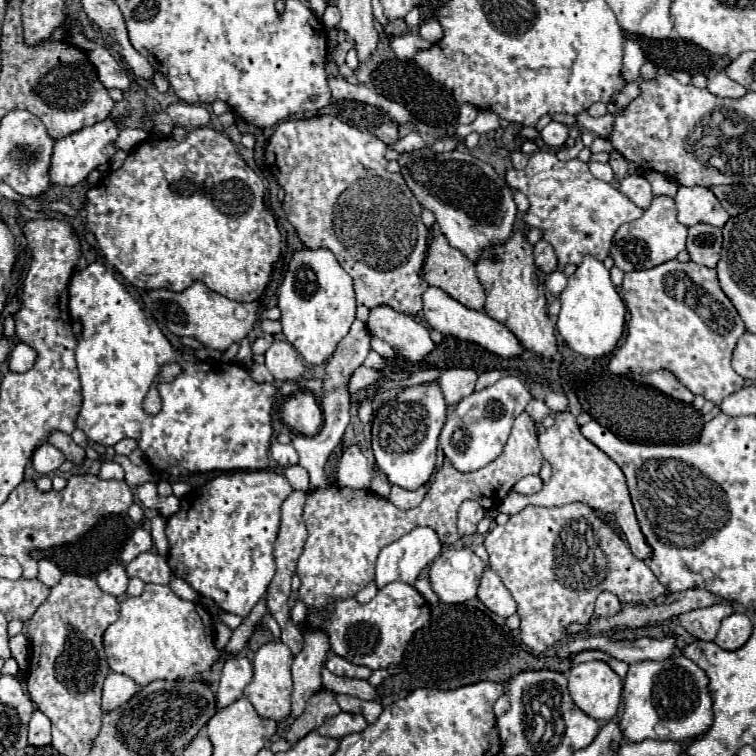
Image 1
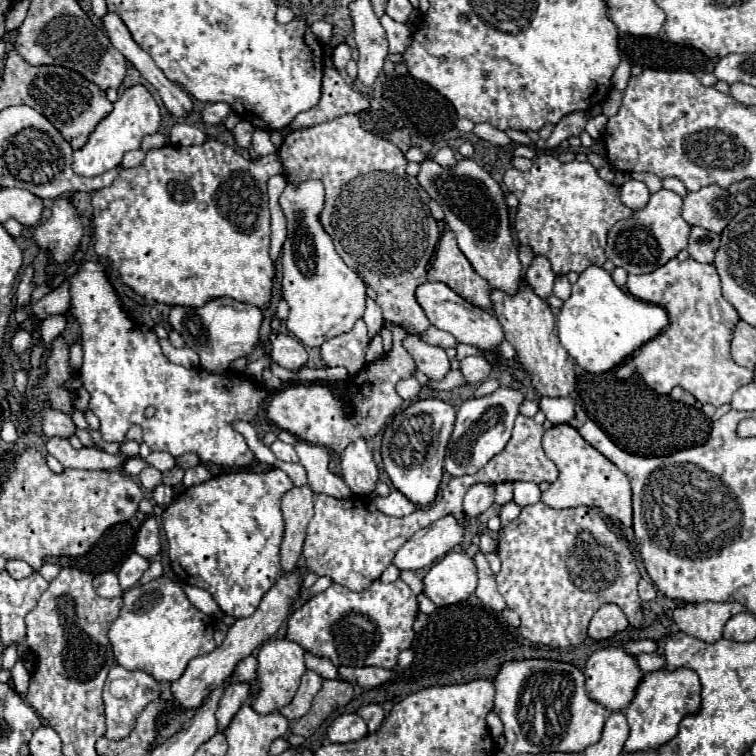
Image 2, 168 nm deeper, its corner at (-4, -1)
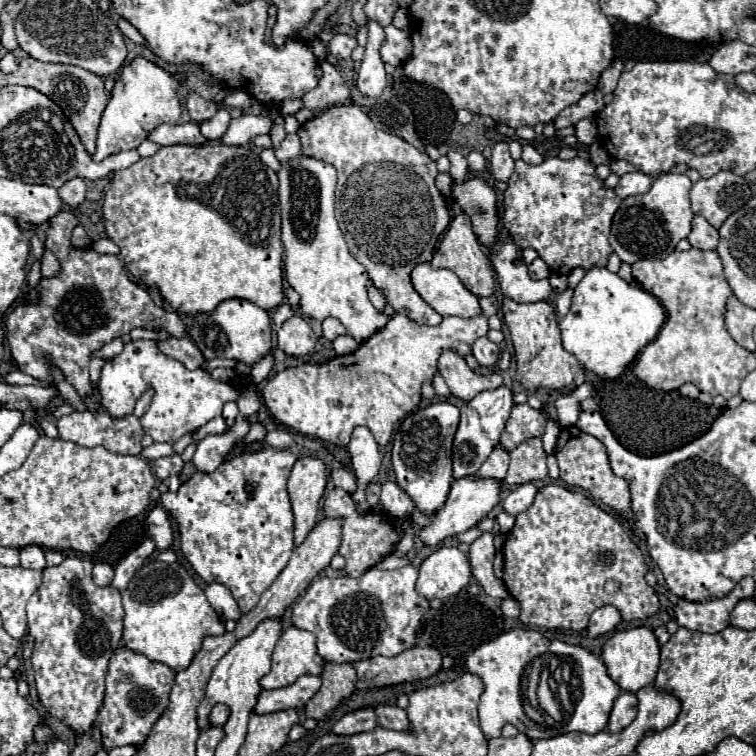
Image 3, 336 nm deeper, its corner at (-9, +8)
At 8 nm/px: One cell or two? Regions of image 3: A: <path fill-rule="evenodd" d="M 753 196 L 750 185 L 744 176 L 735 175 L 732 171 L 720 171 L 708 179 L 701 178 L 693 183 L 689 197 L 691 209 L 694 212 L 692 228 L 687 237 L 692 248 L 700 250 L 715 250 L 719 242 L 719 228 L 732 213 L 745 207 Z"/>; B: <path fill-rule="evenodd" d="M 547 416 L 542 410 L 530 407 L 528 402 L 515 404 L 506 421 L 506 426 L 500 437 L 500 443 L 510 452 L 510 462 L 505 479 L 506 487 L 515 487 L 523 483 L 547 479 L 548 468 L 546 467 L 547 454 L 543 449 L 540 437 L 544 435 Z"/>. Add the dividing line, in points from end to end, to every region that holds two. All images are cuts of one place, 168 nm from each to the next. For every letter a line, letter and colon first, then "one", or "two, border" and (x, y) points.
A: two, border (695, 216), (697, 214), (703, 216), (718, 230)
B: two, border (539, 438), (536, 436), (528, 437), (522, 440), (510, 452)

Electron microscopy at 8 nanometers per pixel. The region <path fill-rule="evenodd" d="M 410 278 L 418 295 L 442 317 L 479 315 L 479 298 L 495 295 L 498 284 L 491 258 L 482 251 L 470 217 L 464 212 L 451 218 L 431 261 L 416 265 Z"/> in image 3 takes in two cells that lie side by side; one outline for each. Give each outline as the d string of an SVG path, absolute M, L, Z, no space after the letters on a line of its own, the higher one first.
M464 212L451 218L451 223L443 232L437 250L435 250L429 263L434 269L444 268L454 271L462 281L462 285L478 298L495 295L498 282L491 258L486 257L484 251L482 251L481 244L474 234L470 217Z
M419 263L410 273L415 291L442 317L479 315L479 298L470 293L454 271Z

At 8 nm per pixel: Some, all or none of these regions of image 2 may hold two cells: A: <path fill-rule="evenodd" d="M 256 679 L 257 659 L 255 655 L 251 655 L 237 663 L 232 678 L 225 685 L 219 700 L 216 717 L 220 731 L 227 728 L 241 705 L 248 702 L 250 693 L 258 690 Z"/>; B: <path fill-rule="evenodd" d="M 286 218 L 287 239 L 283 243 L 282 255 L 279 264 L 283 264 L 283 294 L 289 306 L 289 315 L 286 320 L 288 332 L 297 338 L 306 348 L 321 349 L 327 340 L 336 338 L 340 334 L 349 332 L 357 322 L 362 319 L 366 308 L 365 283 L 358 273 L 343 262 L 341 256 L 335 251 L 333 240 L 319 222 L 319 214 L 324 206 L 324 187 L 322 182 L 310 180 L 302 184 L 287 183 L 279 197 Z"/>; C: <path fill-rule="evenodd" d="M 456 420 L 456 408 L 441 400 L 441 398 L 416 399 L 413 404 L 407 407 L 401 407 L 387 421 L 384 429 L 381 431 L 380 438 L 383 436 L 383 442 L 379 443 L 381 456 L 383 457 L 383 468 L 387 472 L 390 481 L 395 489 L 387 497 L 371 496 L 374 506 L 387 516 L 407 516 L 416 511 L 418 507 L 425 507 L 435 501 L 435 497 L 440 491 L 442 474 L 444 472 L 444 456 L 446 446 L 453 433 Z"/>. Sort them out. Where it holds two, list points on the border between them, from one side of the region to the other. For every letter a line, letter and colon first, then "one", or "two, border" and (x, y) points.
A: two, border (232, 678), (247, 680), (250, 683), (250, 692)
B: one
C: two, border (395, 489), (403, 493), (417, 507)

